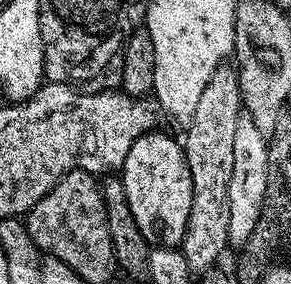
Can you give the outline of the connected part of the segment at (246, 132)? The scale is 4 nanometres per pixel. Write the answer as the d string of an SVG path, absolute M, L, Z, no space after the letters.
M240 115L232 145L232 178L228 182L228 234L231 245L245 246L263 219L266 193L270 191L269 148L267 137L263 136L253 118Z

